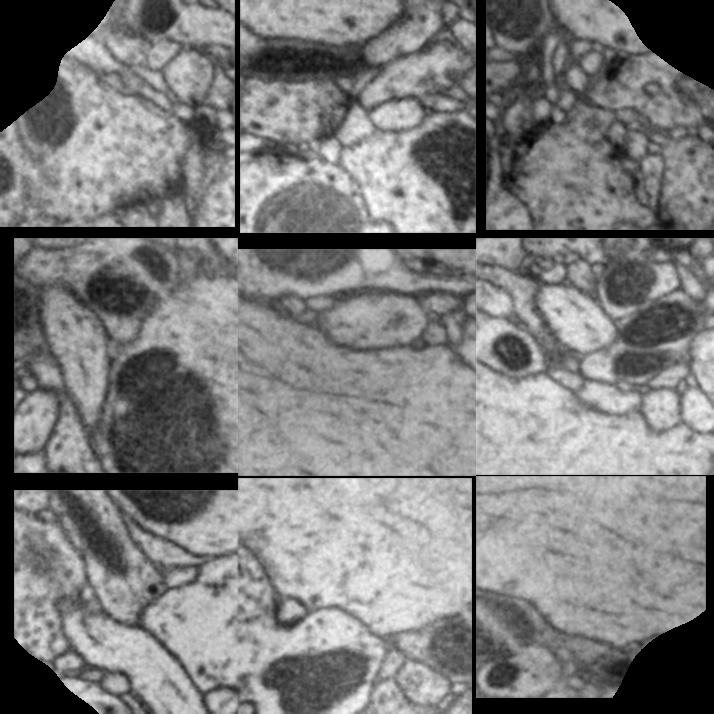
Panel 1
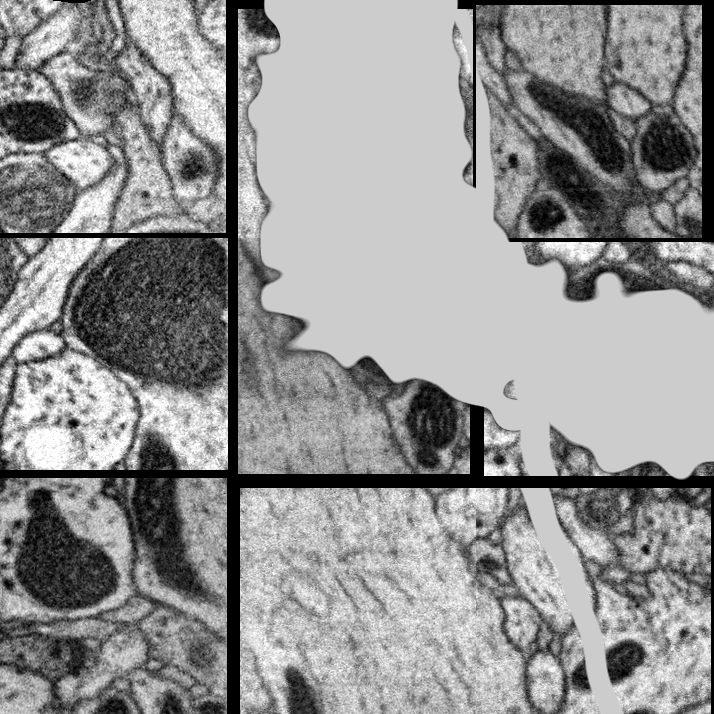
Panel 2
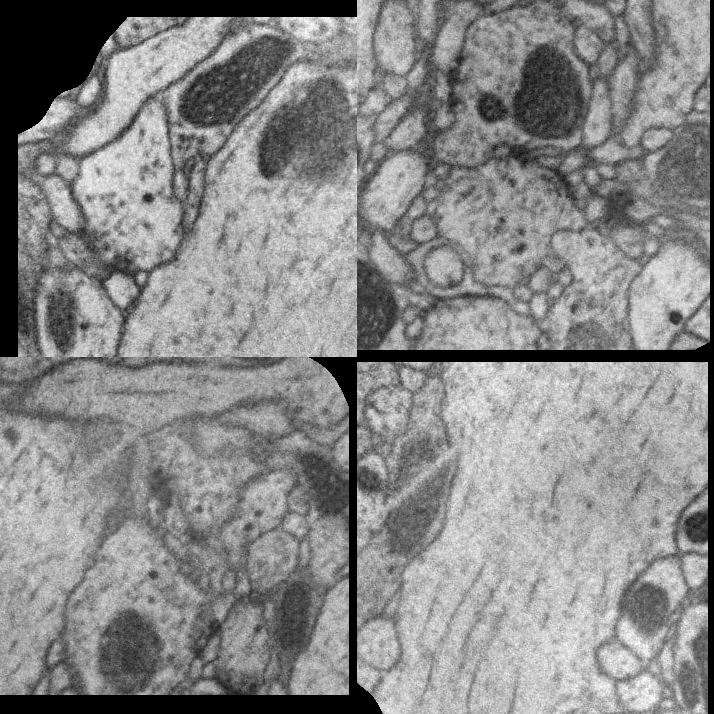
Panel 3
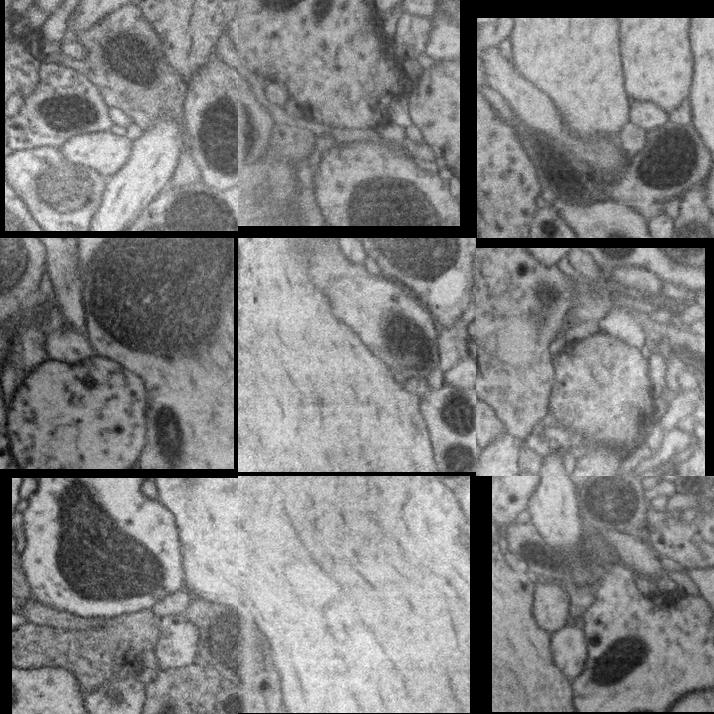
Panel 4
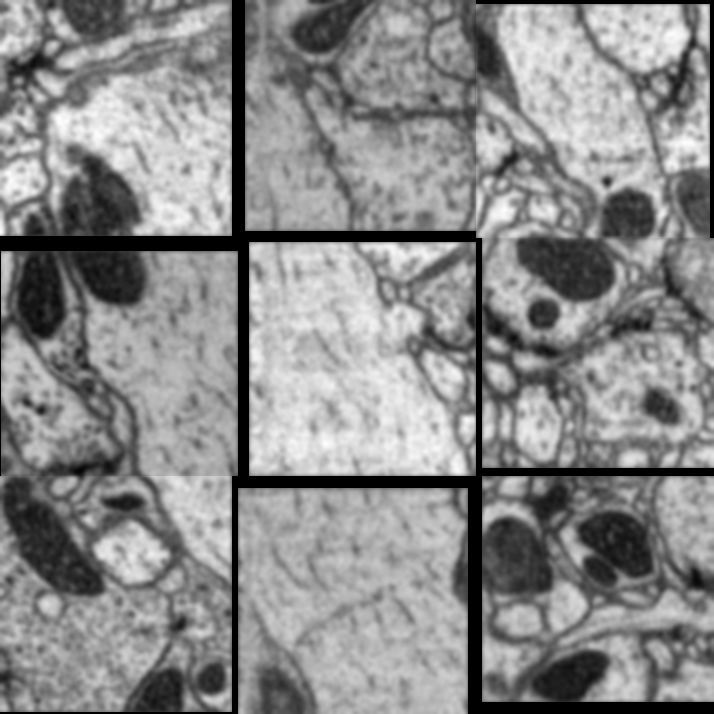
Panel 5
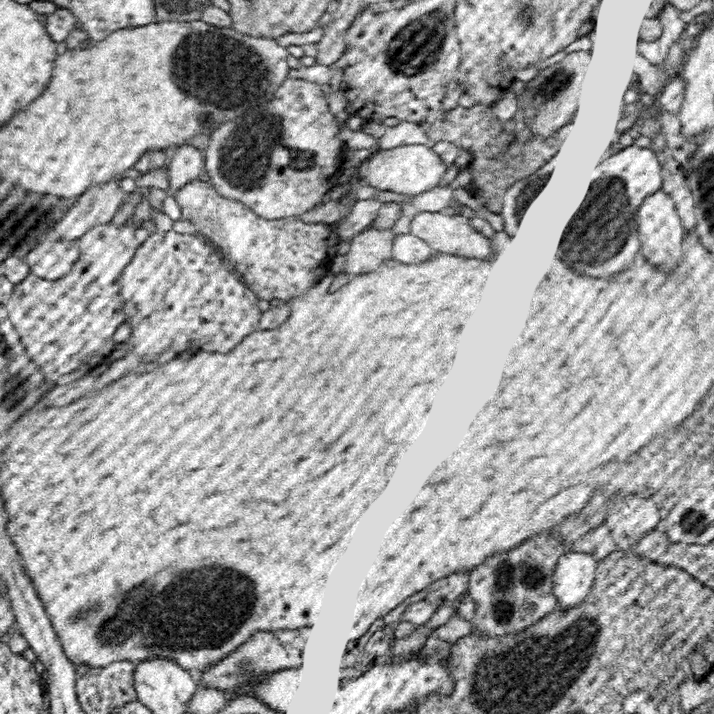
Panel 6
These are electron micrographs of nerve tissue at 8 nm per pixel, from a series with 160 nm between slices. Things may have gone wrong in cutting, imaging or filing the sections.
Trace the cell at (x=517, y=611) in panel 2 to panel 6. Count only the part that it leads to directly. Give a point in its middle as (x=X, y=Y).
(x=659, y=223)

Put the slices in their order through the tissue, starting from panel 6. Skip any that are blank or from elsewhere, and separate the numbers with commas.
6, 5, 3, 1, 4, 2

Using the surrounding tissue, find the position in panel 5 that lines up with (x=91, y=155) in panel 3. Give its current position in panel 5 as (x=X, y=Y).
(x=7, y=437)

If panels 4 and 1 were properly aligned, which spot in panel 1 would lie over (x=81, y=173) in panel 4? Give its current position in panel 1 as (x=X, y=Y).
(x=49, y=431)

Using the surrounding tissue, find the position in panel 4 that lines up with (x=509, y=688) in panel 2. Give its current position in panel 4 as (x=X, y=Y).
(x=536, y=672)

